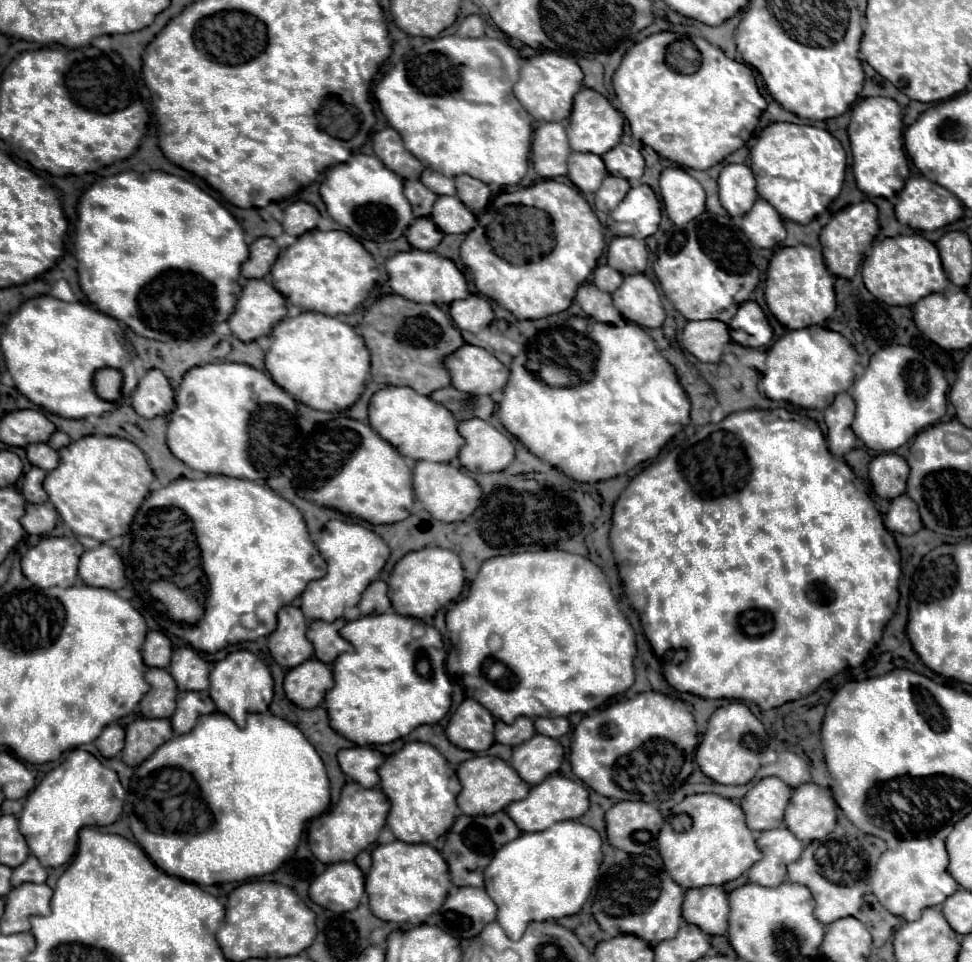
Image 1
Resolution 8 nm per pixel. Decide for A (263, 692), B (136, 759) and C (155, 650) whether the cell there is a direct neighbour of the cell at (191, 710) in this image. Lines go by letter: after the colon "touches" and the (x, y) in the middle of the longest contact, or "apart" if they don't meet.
A: touches (212, 700)
B: touches (171, 727)
C: apart

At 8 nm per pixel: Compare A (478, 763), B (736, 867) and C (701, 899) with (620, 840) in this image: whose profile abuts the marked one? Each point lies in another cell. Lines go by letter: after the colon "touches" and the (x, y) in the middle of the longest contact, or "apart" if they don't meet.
A: apart
B: touches (660, 831)
C: apart

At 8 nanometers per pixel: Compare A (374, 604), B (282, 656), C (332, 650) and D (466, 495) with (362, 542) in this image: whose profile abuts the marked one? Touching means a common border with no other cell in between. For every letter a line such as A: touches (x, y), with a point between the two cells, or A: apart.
A: touches (365, 589)
B: touches (302, 612)
C: touches (324, 621)
D: apart

